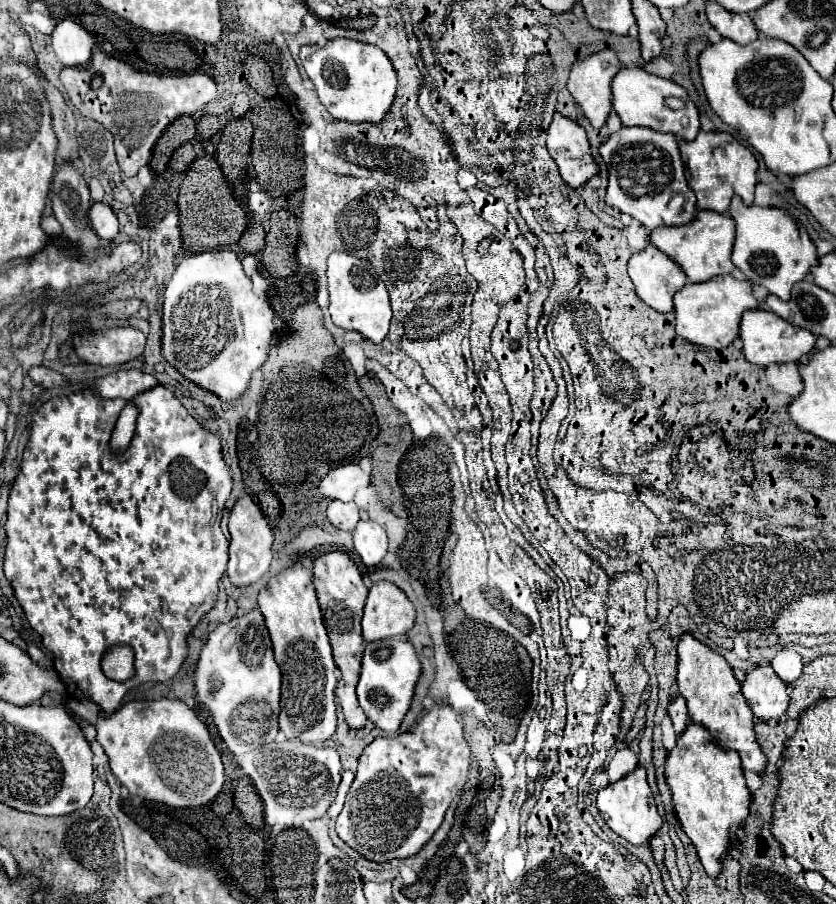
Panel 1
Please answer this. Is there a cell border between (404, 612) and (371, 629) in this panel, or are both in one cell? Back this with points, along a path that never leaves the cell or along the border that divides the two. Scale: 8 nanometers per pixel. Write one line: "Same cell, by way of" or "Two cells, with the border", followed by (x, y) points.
Same cell, by way of (388, 620)

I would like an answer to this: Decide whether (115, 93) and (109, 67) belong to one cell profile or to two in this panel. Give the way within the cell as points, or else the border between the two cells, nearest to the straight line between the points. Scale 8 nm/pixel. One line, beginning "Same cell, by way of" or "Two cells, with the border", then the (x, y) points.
Same cell, by way of (112, 80)

